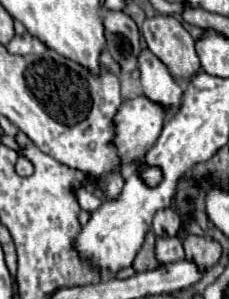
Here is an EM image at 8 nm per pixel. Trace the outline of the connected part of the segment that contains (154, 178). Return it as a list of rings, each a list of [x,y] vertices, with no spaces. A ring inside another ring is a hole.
[[[146,167],[146,169],[140,169],[140,175],[142,175],[142,179],[144,179],[150,187],[154,187],[154,185],[158,185],[158,183],[162,181],[162,173],[160,173],[158,167]]]

